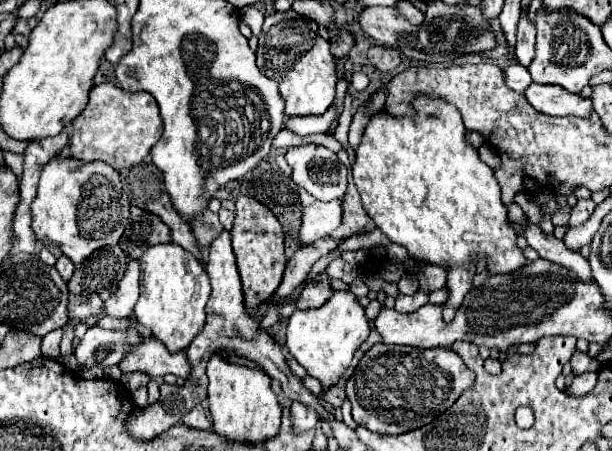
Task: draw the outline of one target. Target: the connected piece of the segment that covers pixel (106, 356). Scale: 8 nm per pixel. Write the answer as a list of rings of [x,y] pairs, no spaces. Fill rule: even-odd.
[[[93,327],[85,333],[85,337],[75,347],[75,357],[85,369],[97,365],[109,367],[109,365],[117,365],[123,359],[127,345],[135,345],[139,341],[141,337],[135,327],[127,329],[125,333]]]

